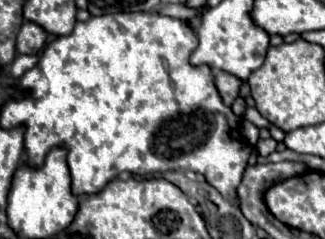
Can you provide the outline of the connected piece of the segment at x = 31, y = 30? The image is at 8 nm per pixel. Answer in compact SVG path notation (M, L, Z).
M24 22L16 40L16 50L18 54L38 54L44 48L44 42L46 32L34 22Z

